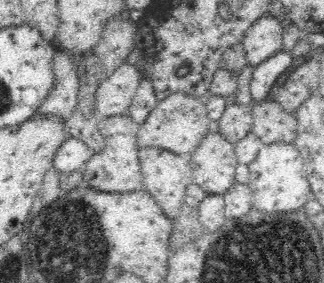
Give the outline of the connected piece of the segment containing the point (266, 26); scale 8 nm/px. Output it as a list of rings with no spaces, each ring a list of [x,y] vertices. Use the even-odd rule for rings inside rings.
[[[263,16],[251,24],[242,43],[246,58],[253,68],[284,50],[282,41],[284,32],[280,20],[273,16]]]

